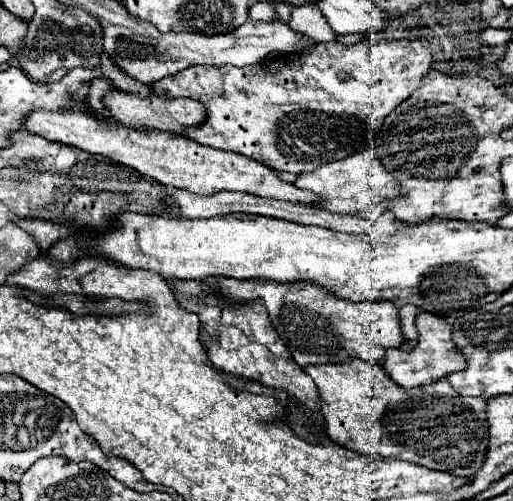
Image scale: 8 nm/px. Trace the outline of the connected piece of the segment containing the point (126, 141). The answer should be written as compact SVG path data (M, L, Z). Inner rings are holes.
M34 110L22 120L22 128L52 142L62 142L92 154L106 156L114 162L138 170L142 176L150 176L158 180L160 184L186 188L196 194L214 194L214 190L236 190L236 192L240 190L262 198L274 198L286 202L302 202L302 204L316 202L316 196L312 192L282 182L274 174L274 170L270 170L268 166L256 160L250 160L236 152L202 146L194 140L188 140L178 134L168 134L164 130L132 128L132 126L118 124L118 120L114 118L98 120L90 112L84 114L84 110Z

